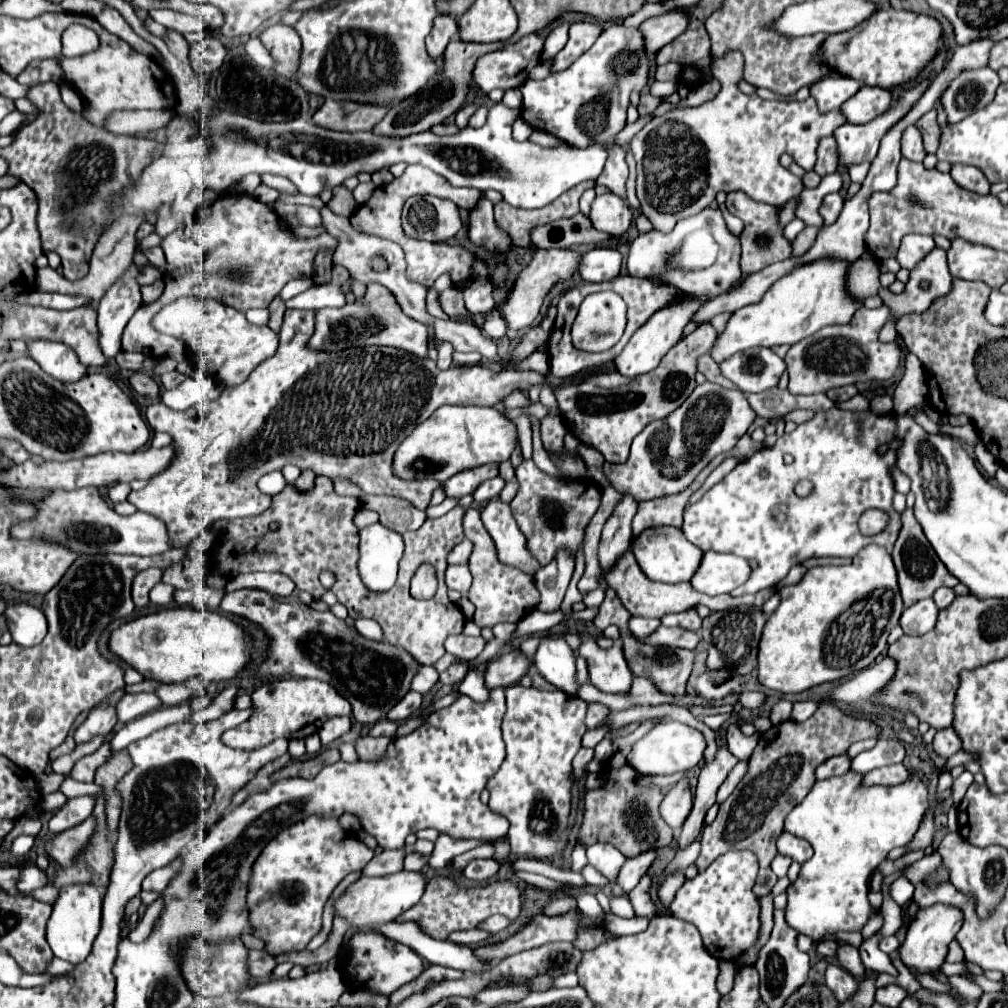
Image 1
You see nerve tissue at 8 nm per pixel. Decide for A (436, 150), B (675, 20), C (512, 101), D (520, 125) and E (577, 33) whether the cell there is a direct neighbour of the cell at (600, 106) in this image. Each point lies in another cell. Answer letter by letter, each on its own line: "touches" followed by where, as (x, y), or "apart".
A: touches (593, 143)
B: touches (643, 41)
C: touches (522, 97)
D: touches (527, 122)
E: touches (581, 54)

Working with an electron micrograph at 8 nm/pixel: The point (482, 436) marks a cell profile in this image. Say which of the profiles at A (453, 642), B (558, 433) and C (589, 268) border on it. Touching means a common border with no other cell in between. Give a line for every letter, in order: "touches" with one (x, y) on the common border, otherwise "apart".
A: apart
B: apart
C: apart

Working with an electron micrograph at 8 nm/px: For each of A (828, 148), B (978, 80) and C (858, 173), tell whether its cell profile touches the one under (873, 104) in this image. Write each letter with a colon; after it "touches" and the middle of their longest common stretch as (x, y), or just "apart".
A: apart
B: apart
C: apart

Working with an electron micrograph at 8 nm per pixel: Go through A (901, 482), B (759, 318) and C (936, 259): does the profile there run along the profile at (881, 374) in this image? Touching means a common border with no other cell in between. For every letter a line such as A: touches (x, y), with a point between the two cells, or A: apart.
A: apart
B: touches (826, 325)
C: touches (890, 309)

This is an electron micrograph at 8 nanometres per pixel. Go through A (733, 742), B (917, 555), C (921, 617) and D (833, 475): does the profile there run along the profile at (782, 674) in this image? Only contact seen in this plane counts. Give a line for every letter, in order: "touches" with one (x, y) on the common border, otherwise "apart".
A: apart
B: touches (897, 579)
C: touches (900, 616)
D: touches (871, 544)

